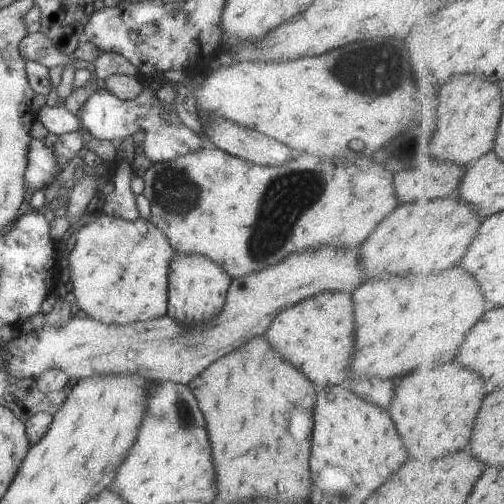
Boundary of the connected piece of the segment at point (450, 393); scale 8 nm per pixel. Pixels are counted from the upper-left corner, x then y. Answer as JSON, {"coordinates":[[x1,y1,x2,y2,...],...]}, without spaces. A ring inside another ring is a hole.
{"coordinates":[[453,362,433,370,415,370,403,376,395,386,389,414,409,458,435,460,469,448,483,398,483,380,473,370]]}

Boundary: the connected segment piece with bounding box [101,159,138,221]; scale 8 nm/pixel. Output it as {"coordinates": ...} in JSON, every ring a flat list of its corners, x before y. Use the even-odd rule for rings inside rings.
{"coordinates":[[119,159,119,165,113,170,113,191,105,196,103,214,109,215,124,221,134,221,138,218,135,195,129,189,129,181,133,177,129,162]]}

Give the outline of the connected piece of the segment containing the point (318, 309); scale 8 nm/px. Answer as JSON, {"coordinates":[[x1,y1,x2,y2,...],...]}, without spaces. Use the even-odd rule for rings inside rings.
{"coordinates":[[323,291,277,314,267,328,265,338,281,354,281,358,299,368,313,384,342,386,348,380,348,366,354,353,353,319,350,293]]}

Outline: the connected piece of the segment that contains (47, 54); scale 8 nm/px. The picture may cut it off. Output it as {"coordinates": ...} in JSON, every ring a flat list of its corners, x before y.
{"coordinates":[[41,31,27,33,18,44,18,51,24,61,35,61,48,69,71,63,72,56,61,54]]}

